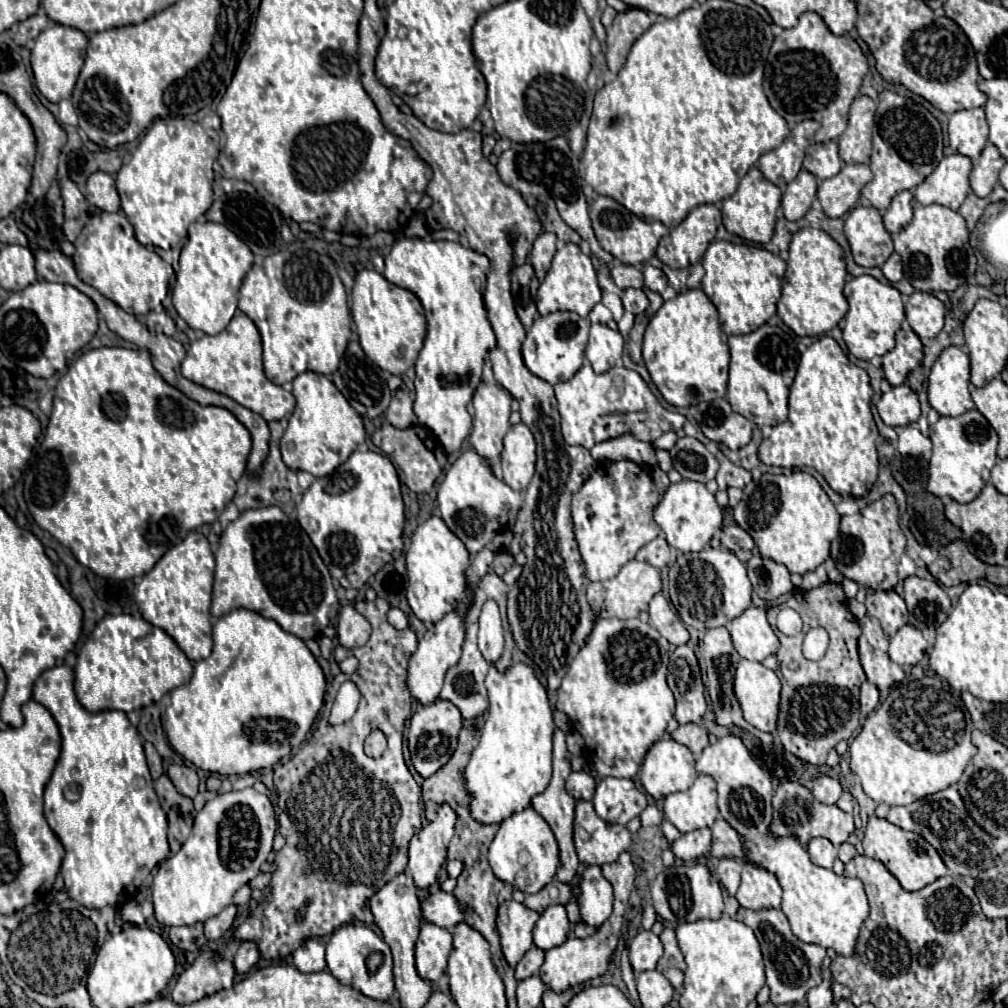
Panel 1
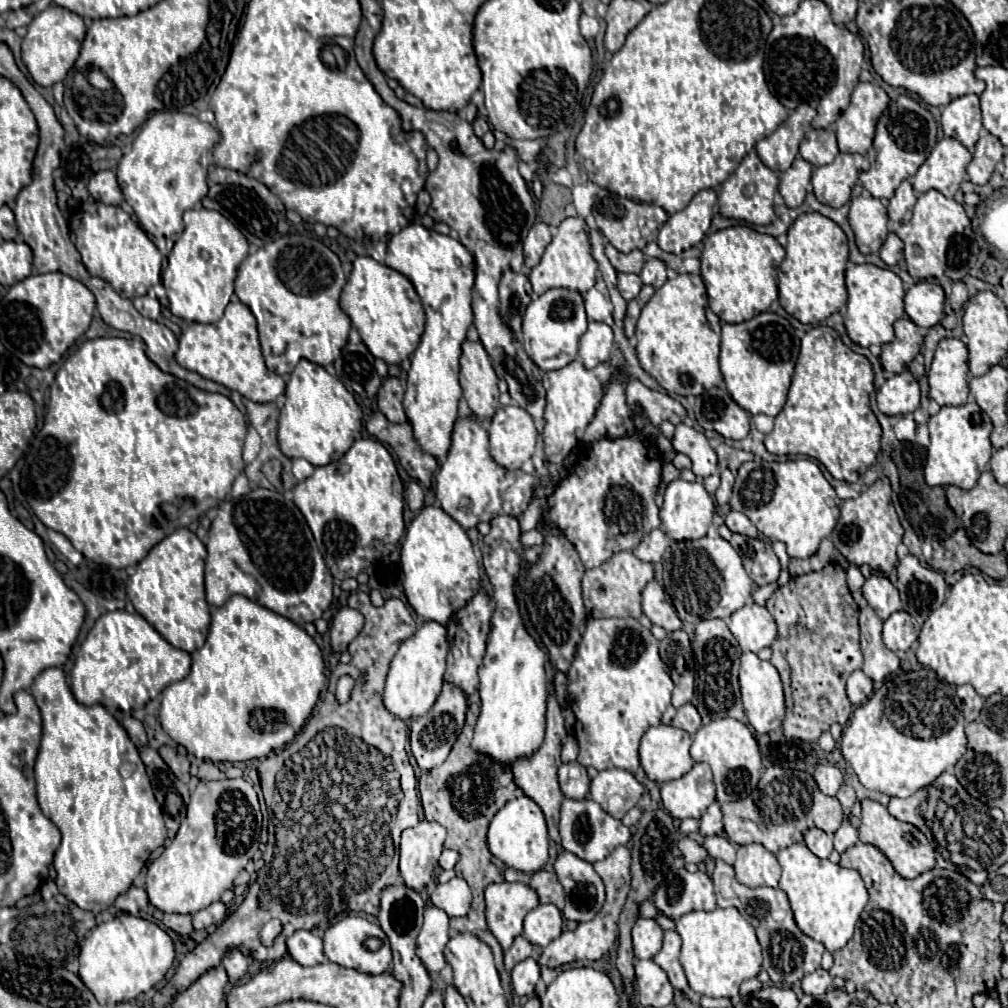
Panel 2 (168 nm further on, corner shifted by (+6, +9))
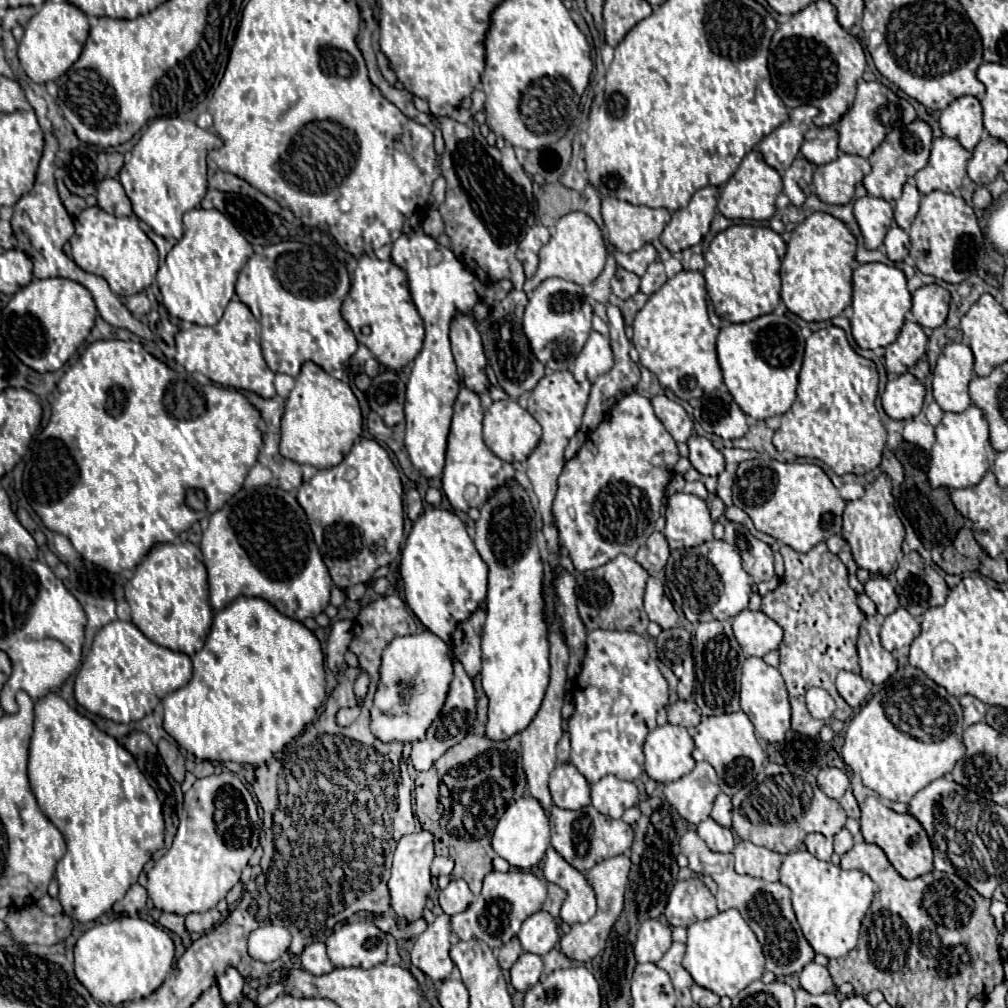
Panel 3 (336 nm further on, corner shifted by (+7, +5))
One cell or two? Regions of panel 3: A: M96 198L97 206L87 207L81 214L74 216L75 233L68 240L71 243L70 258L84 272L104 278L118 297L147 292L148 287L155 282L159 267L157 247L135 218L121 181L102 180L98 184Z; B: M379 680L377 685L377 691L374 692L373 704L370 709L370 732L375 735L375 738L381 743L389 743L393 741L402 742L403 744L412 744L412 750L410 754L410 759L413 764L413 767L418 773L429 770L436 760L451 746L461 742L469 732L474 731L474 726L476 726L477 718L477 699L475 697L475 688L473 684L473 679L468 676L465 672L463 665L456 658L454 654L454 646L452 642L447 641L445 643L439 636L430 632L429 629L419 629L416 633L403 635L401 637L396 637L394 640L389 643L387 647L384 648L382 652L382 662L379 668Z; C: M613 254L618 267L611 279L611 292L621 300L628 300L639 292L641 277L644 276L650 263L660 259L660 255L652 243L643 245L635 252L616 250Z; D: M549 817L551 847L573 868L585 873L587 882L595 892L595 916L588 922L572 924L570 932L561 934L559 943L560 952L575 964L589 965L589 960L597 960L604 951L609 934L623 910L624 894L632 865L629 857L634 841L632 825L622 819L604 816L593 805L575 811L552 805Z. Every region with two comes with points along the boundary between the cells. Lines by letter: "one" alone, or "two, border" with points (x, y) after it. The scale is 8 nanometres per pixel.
A: two, border (97, 205), (114, 215), (133, 215)
B: two, border (447, 643), (447, 655), (453, 671), (447, 695), (424, 738), (411, 743)
C: two, border (618, 267), (624, 267), (640, 277)
D: two, border (628, 854), (619, 854), (611, 858), (602, 859), (586, 873)

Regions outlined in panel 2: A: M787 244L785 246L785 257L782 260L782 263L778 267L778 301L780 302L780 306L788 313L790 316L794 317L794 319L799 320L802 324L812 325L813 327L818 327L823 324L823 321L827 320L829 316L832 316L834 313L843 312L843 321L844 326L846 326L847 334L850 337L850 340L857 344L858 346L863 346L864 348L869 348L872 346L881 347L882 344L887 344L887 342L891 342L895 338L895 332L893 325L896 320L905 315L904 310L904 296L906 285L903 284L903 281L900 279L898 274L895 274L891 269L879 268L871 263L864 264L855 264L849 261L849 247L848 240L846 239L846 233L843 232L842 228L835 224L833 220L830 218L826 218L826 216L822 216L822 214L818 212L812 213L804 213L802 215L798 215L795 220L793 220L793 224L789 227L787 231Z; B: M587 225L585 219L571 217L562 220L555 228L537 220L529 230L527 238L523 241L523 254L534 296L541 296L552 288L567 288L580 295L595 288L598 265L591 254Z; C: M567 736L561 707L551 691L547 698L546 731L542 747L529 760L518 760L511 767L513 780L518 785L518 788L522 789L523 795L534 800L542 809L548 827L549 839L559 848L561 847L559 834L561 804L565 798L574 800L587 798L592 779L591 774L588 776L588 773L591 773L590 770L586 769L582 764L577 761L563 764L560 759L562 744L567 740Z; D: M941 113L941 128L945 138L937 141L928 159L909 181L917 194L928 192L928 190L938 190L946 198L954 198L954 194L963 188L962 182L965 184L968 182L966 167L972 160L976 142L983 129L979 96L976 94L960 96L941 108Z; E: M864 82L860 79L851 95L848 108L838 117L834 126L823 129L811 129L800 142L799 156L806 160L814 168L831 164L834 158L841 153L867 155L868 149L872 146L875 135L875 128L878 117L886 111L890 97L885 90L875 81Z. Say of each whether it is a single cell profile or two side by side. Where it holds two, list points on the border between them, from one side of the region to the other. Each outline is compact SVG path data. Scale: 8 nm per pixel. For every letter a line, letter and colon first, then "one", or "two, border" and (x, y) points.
A: two, border (848, 260), (845, 263), (843, 272), (843, 283), (847, 293), (843, 312)
B: two, border (553, 228), (551, 239), (545, 246), (541, 258), (528, 270)
C: two, border (562, 763), (557, 769), (557, 782), (565, 797)
D: two, border (945, 137), (957, 139), (972, 153)
E: two, border (834, 126), (837, 148), (841, 152)

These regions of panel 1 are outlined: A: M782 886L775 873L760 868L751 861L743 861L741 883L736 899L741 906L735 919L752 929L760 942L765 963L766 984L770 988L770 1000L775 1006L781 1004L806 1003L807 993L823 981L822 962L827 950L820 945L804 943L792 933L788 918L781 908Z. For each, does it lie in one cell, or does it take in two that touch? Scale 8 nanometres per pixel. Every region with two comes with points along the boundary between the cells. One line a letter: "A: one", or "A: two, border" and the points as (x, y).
A: two, border (741, 906), (755, 909), (780, 908)

